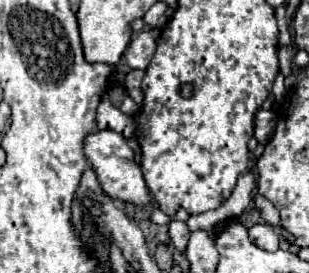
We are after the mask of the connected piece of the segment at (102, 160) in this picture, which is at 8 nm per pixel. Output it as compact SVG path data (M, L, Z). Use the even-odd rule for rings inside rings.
M94 130L94 132L90 132L84 140L84 154L90 160L102 190L110 198L118 198L122 202L132 202L132 204L140 204L140 206L150 202L150 192L148 192L146 182L142 178L140 166L134 164L134 152L120 134L116 134L114 130Z

